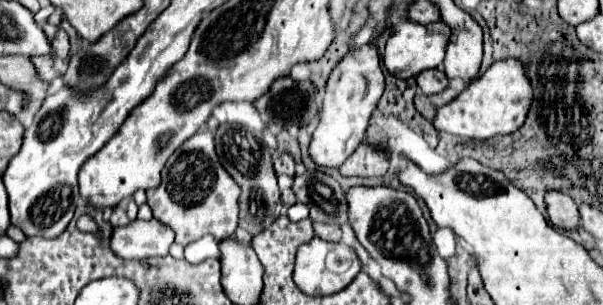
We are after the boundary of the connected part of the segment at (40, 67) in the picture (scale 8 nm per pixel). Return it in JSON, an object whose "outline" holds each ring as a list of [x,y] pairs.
{"outline":[[[46,54],[46,56],[36,56],[36,58],[30,58],[34,68],[36,68],[36,74],[42,82],[50,84],[54,78],[60,76],[60,72],[54,68],[54,60],[52,60],[52,54]]]}

